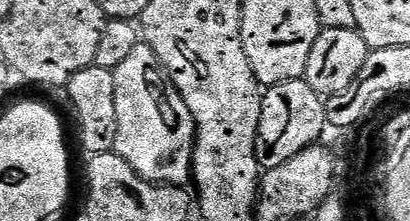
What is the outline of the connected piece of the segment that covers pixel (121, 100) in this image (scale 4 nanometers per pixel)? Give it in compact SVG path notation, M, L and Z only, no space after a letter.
M139 44L124 59L124 64L113 71L116 84L116 140L113 153L119 154L140 177L147 178L150 182L185 187L191 181L194 165L194 151L187 148L194 137L194 117L192 112L188 112L188 104L184 104L174 83L170 81L170 75L158 63L156 52L152 52L148 45Z

